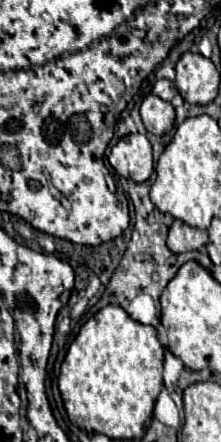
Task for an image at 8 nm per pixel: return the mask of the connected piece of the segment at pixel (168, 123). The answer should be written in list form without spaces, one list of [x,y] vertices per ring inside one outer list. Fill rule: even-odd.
[[[148,94],[142,100],[140,116],[142,116],[142,122],[144,122],[146,130],[156,134],[156,136],[166,134],[174,126],[174,108],[172,108],[172,104],[166,102],[166,100],[160,100],[154,94]]]

